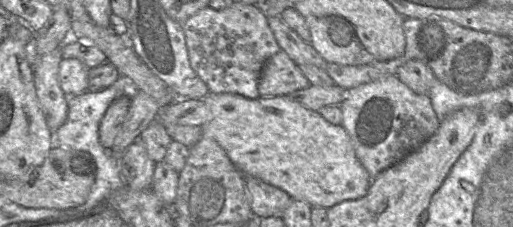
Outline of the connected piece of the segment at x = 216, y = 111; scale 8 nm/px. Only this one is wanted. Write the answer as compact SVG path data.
M210 93L206 95L203 100L208 105L211 111L211 119L201 126L202 135L213 138L224 149L231 162L246 177L258 178L270 185L285 191L292 199L304 201L311 207L323 207L325 209L331 208L346 200L356 200L364 197L371 185L372 179L366 169L358 160L353 142L342 125L333 125L325 120L318 111L313 111L302 104L294 101L288 95L275 97L259 97L257 99L248 99L241 95L221 93Z

